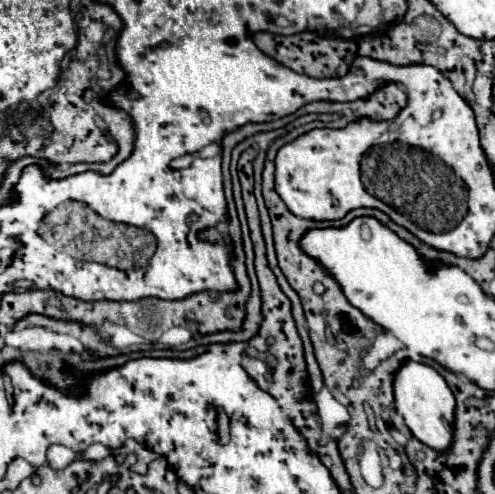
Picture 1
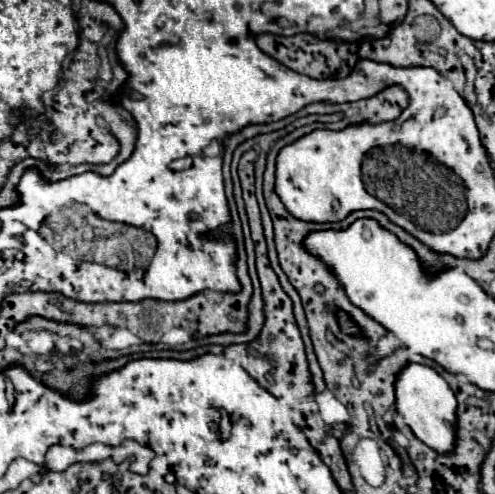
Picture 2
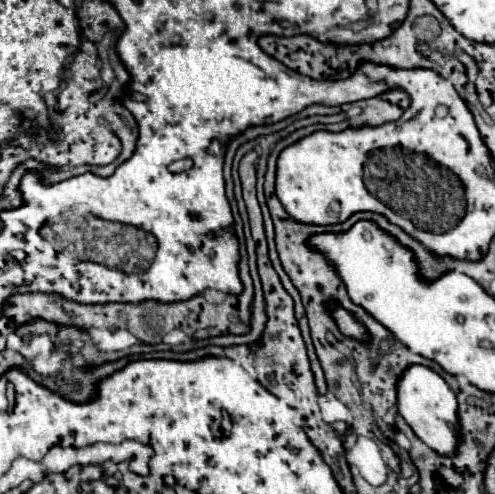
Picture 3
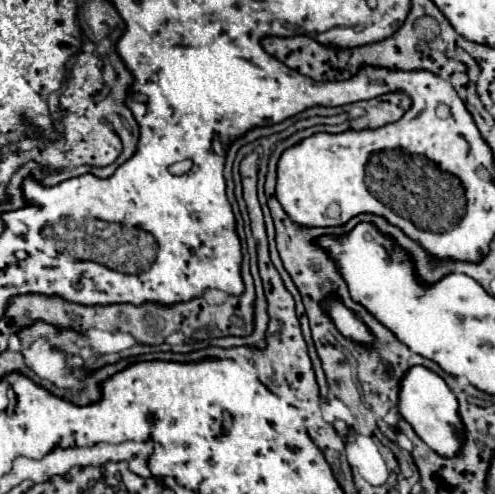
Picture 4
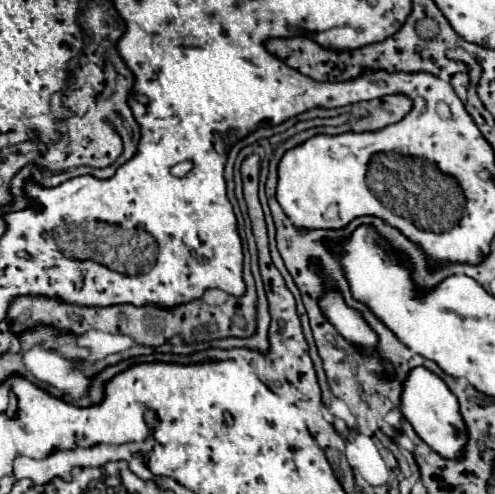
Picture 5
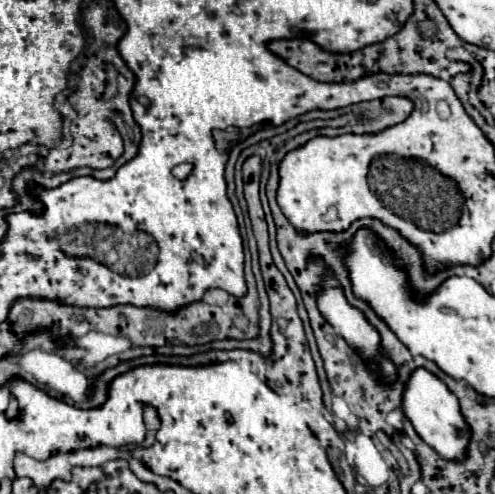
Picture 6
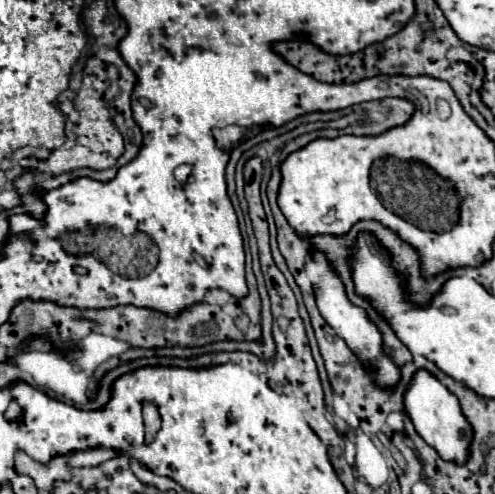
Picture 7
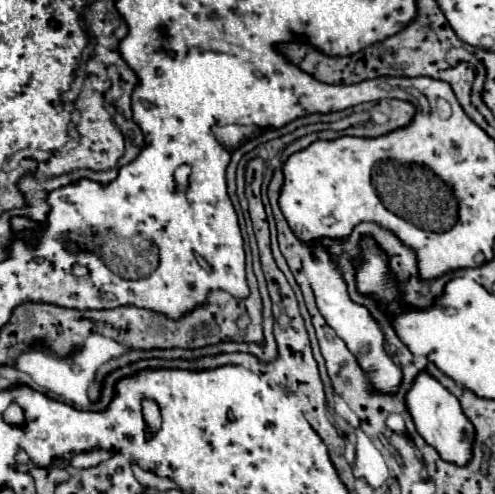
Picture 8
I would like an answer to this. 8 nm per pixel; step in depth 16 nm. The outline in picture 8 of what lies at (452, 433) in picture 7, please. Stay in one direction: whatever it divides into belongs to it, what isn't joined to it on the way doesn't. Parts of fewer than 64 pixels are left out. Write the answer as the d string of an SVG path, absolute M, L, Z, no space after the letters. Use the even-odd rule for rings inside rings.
M418 372L408 394L406 394L406 410L410 412L414 426L418 434L440 454L442 460L454 462L454 464L466 464L472 458L472 436L474 428L468 424L468 418L464 416L460 402L456 396L452 396L434 376L428 372Z

